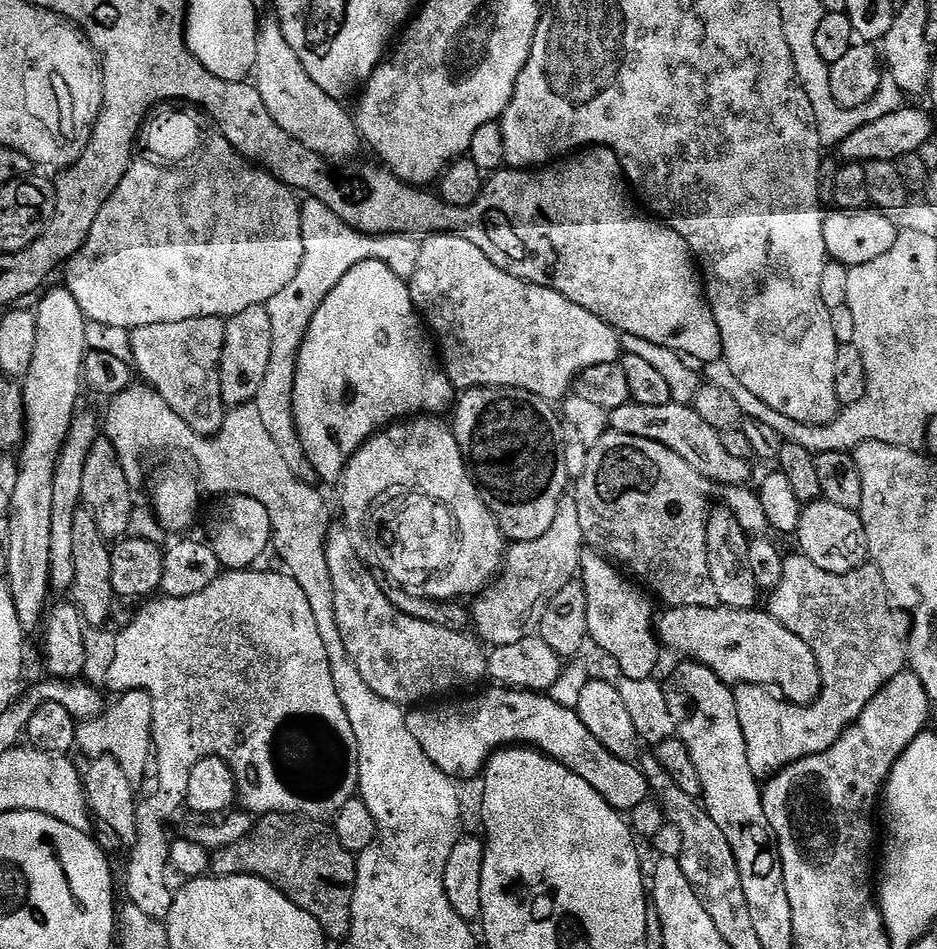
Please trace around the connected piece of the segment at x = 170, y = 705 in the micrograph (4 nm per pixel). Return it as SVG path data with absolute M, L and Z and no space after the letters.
M225 571L202 594L190 594L190 598L156 598L148 604L116 637L117 649L110 672L106 674L105 685L112 694L142 690L148 692L154 706L152 719L152 747L159 761L158 790L154 790L147 798L141 799L136 806L135 842L129 849L130 860L126 868L127 901L143 910L147 916L167 921L173 906L174 894L168 884L170 876L171 843L170 836L164 832L164 820L168 820L179 808L185 807L187 786L194 766L211 756L228 764L236 780L236 791L239 799L244 799L243 807L252 814L269 812L287 812L299 814L310 820L331 821L350 802L358 792L358 742L354 730L350 726L350 718L346 718L346 710L342 710L342 698L338 698L338 690L334 686L334 674L330 674L330 658L326 654L326 645L322 642L322 634L318 634L318 622L314 622L314 613L310 610L310 602L306 602L306 594L302 594L302 586L293 576L280 572Z

